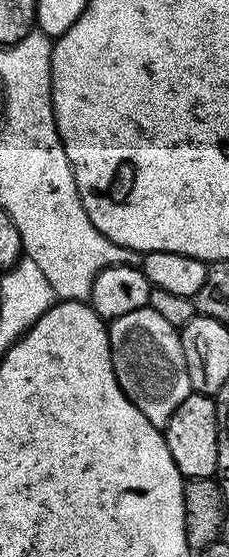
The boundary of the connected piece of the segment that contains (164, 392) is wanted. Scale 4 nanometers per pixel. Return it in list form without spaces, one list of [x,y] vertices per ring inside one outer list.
[[[148,305],[138,308],[138,312],[129,312],[127,316],[118,316],[107,323],[108,343],[112,353],[112,363],[114,364],[114,376],[122,388],[122,392],[150,420],[150,424],[161,428],[167,426],[170,416],[186,400],[188,394],[193,393],[190,384],[190,372],[186,372],[186,356],[182,352],[182,340],[180,330],[165,320],[163,316],[158,316]]]

